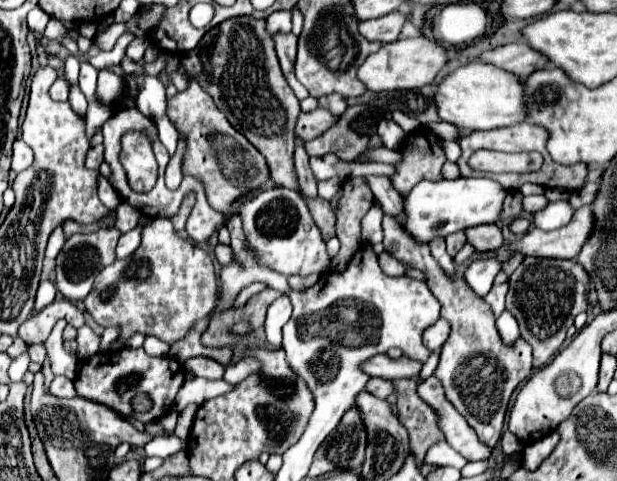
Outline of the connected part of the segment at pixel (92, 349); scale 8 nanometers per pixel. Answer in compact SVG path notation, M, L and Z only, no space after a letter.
M88 325L78 329L76 341L78 341L78 357L92 355L100 349L100 335L96 331L92 331Z

